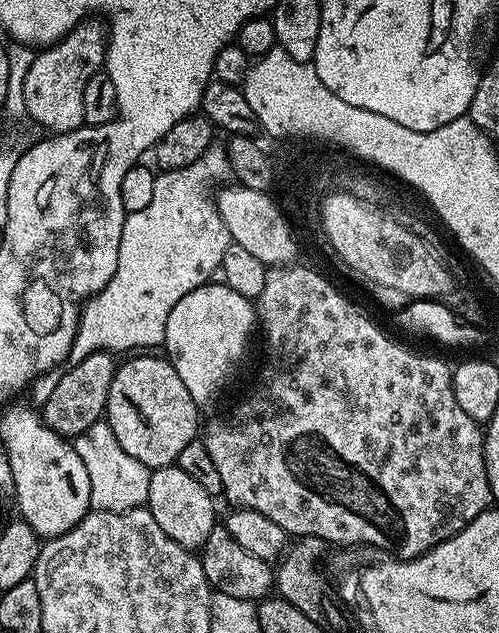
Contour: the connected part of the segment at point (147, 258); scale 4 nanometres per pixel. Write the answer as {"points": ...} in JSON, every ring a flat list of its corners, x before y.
{"points":[[220,144,209,146,187,168,157,174,151,204,140,212,125,215,115,276,82,305,67,357,70,363,101,351,145,352,153,348,149,346,160,347,164,343,171,308,187,292,208,283,208,276,221,265,231,243,211,190,209,194,212,182,224,183,230,174,229,152]]}

